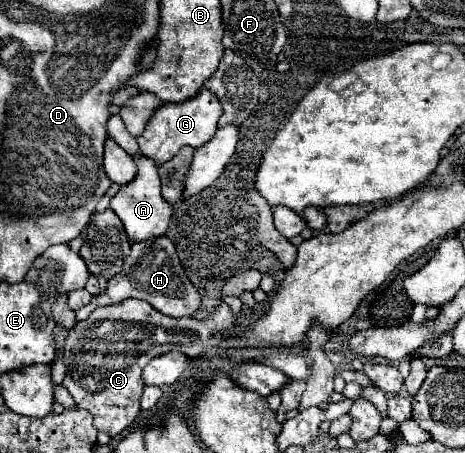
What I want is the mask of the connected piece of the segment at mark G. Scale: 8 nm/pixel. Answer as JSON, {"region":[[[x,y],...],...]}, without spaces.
{"region":[[[203,88],[197,98],[191,98],[187,102],[181,104],[163,104],[151,118],[151,122],[147,124],[145,132],[137,138],[139,148],[143,152],[143,156],[155,160],[155,164],[163,164],[169,162],[169,158],[173,158],[183,146],[191,146],[191,148],[201,148],[205,142],[209,142],[217,130],[217,122],[219,116],[223,114],[223,108],[217,100],[217,96],[213,92],[209,92],[207,88]]]}

